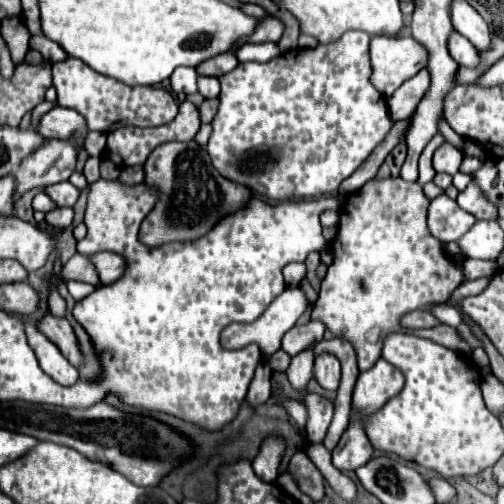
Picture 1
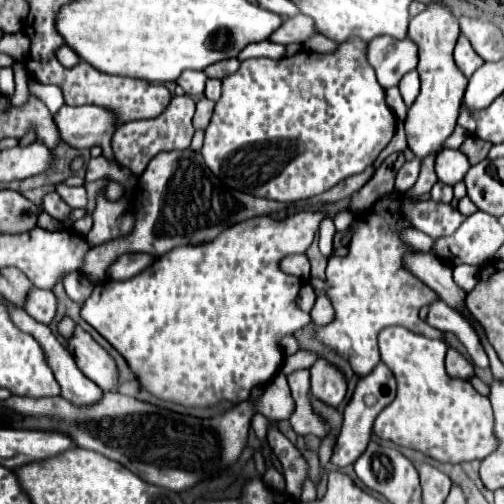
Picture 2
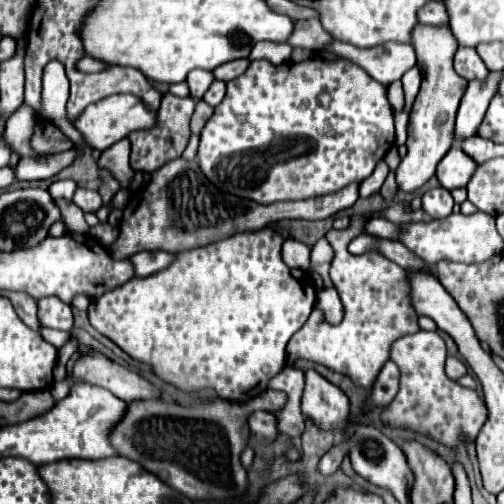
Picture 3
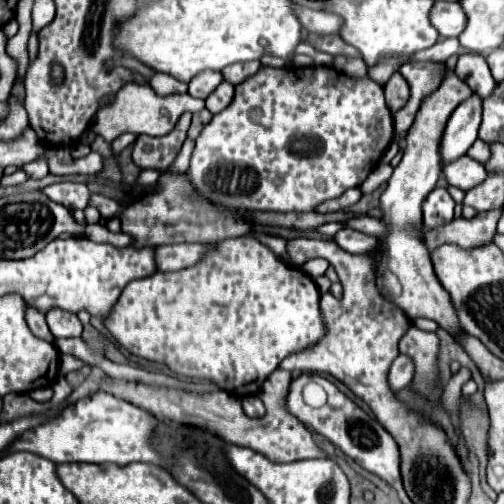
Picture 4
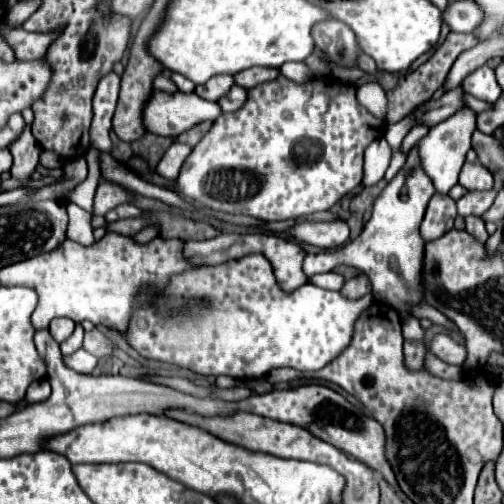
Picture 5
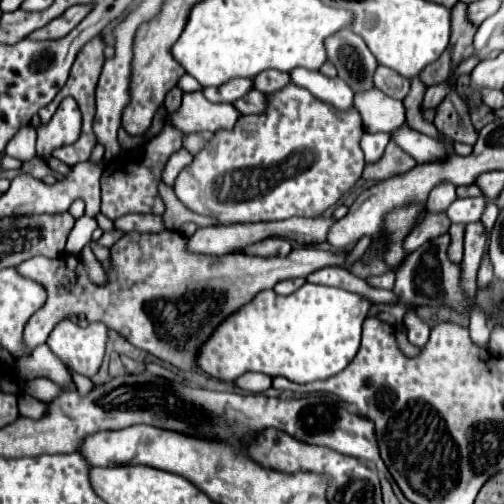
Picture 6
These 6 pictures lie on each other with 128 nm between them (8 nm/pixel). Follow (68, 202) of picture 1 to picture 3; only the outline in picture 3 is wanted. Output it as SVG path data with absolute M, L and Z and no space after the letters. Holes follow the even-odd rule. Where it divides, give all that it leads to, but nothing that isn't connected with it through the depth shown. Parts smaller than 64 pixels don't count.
M78 188L74 192L74 204L80 206L84 212L96 212L102 206L102 198L98 192L94 190L86 190L86 188Z

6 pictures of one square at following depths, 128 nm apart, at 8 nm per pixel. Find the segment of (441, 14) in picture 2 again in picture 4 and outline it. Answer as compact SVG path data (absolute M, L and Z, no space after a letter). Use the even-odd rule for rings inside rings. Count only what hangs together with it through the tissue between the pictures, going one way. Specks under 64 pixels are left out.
M444 68L444 78L440 86L428 94L414 118L414 124L408 130L406 136L406 148L400 164L394 168L392 178L388 180L388 188L384 190L380 202L384 210L384 220L390 224L392 232L382 240L382 246L376 254L370 254L376 260L376 272L378 272L378 286L382 294L388 298L388 282L394 278L398 280L396 292L392 292L390 284L390 300L400 306L412 320L414 318L430 318L438 322L440 328L444 328L454 338L462 336L464 330L460 328L460 322L456 320L456 310L452 308L452 300L448 292L444 292L444 286L436 280L436 274L432 270L430 252L426 250L422 238L420 238L420 222L422 222L422 200L434 190L438 176L442 172L440 168L440 136L444 134L444 124L448 122L448 116L456 110L460 102L464 102L472 90L468 84L464 84L452 70Z

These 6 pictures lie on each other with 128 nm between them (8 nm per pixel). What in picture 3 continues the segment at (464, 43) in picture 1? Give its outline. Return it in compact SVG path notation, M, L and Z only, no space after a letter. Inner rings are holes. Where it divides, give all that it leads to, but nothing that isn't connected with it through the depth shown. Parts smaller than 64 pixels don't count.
M458 48L454 54L454 70L466 80L484 80L488 76L488 68L478 56L474 48Z

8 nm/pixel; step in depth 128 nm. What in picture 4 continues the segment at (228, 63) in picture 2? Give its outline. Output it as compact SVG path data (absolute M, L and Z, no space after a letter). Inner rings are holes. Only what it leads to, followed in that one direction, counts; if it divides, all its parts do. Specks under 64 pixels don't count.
M250 60L250 62L244 62L244 64L230 64L228 68L224 68L222 70L222 76L224 76L224 80L226 82L230 82L230 84L240 84L240 82L244 82L248 76L252 76L252 74L256 74L258 72L258 68L260 68L262 64L256 60Z

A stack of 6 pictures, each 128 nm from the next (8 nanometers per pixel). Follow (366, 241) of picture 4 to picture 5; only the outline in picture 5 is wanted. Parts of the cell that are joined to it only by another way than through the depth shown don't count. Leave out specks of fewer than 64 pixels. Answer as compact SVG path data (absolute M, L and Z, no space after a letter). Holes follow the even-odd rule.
M344 220L296 224L294 228L290 228L290 234L300 242L320 248L338 248L350 240L350 228Z

